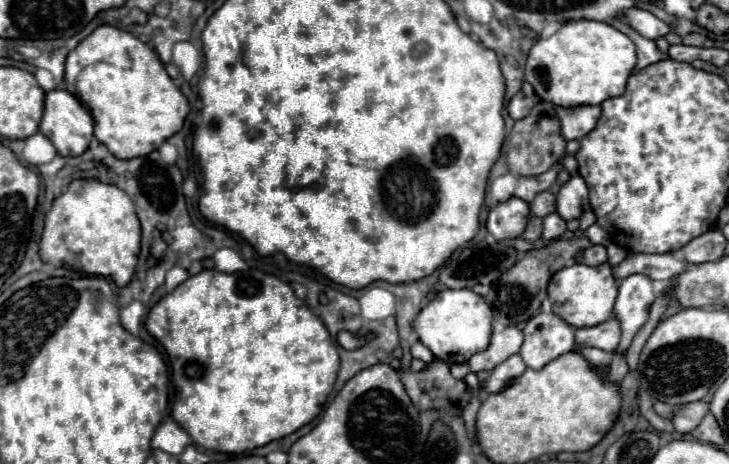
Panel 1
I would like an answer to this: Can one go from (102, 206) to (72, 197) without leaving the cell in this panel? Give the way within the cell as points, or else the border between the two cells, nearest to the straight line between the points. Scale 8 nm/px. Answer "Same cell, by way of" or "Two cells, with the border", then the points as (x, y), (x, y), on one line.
Same cell, by way of (91, 208)

